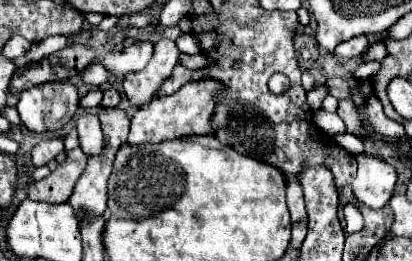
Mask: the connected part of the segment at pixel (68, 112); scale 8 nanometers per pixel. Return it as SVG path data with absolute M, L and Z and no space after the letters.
M69 81L43 83L19 95L17 111L29 131L59 131L79 109L77 87Z

